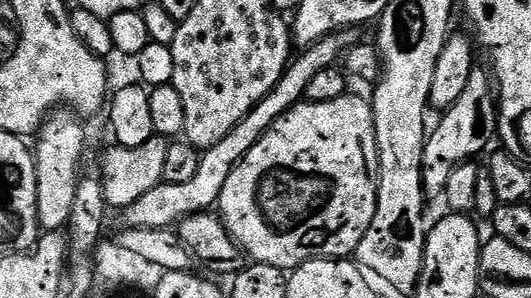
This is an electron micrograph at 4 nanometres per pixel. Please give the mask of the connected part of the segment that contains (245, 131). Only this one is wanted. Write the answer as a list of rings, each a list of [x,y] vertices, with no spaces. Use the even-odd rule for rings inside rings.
[[[354,28],[337,30],[336,33],[326,36],[324,40],[305,47],[299,53],[302,55],[299,58],[297,55],[286,67],[276,88],[272,88],[268,96],[264,96],[264,100],[260,100],[260,104],[256,104],[252,112],[248,112],[248,116],[244,116],[244,120],[240,120],[240,124],[236,124],[236,128],[232,128],[232,132],[224,136],[224,140],[220,140],[220,144],[216,144],[211,150],[202,154],[200,172],[192,176],[188,184],[159,184],[156,188],[152,188],[152,192],[144,192],[140,200],[125,207],[124,214],[127,222],[125,225],[131,230],[168,230],[177,227],[178,223],[188,216],[201,214],[217,207],[220,192],[224,192],[224,183],[228,181],[228,176],[232,176],[240,160],[248,156],[251,148],[266,135],[268,128],[272,128],[277,118],[284,116],[293,106],[297,106],[305,99],[308,83],[318,73],[324,72],[324,68],[338,66],[343,61],[344,55],[358,45],[360,41],[358,34],[359,31]]]

